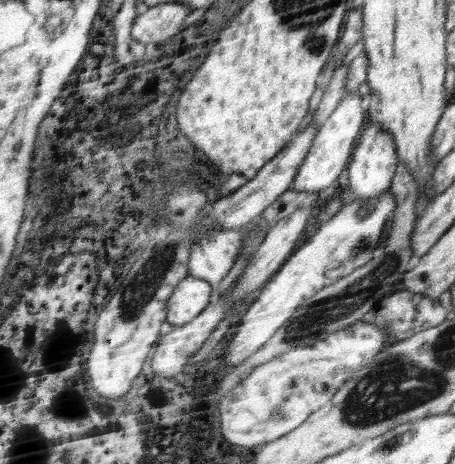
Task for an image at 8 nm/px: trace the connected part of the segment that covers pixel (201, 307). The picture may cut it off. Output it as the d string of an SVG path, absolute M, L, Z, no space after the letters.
M188 275L178 284L167 303L168 322L173 326L191 322L209 306L213 293L212 284Z

